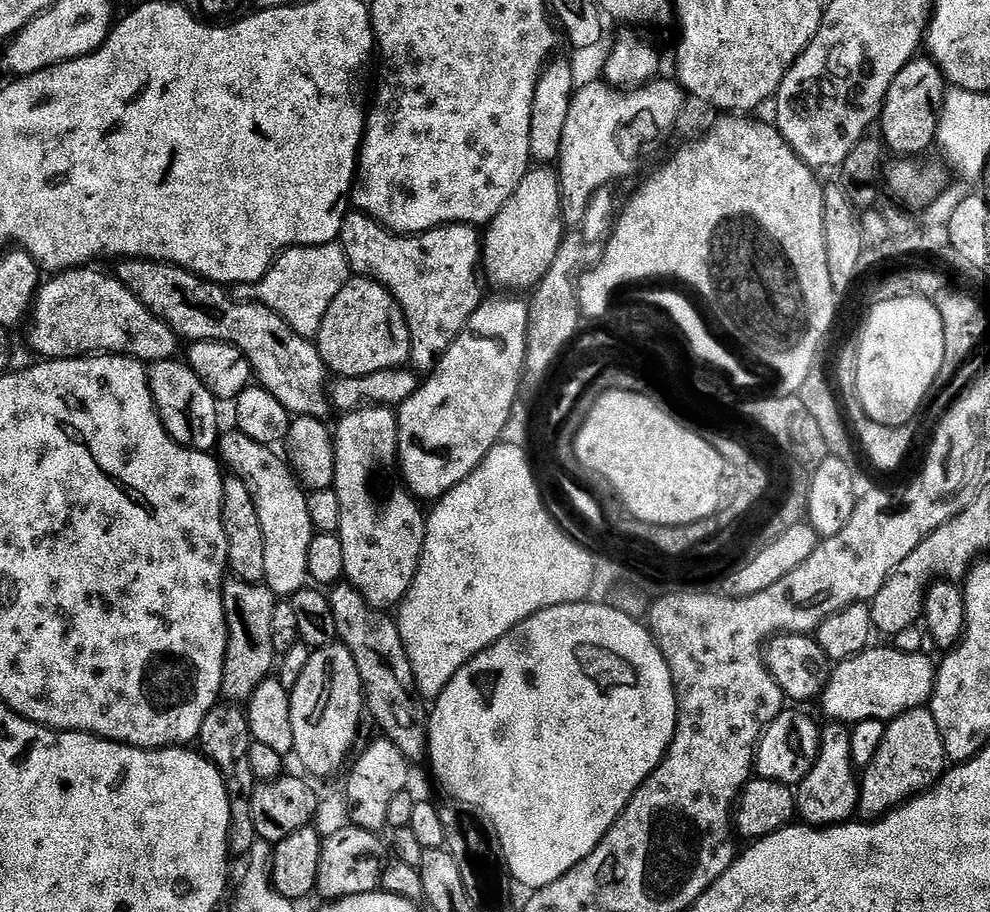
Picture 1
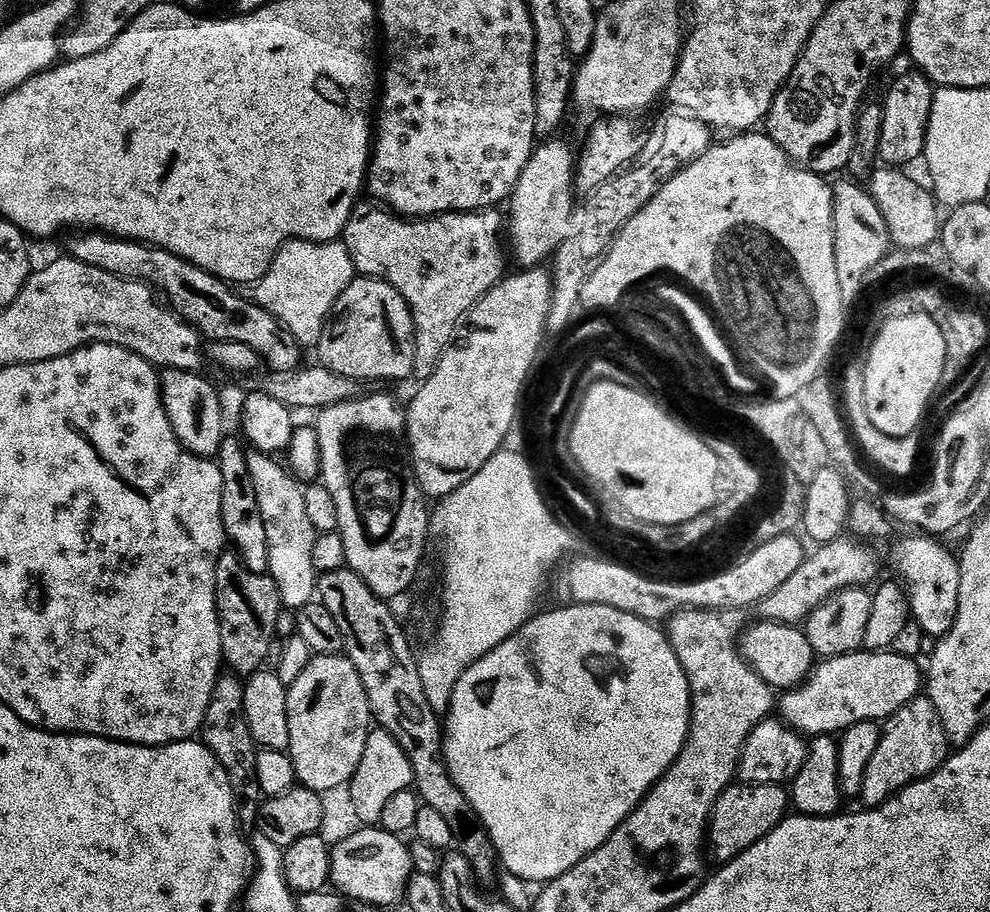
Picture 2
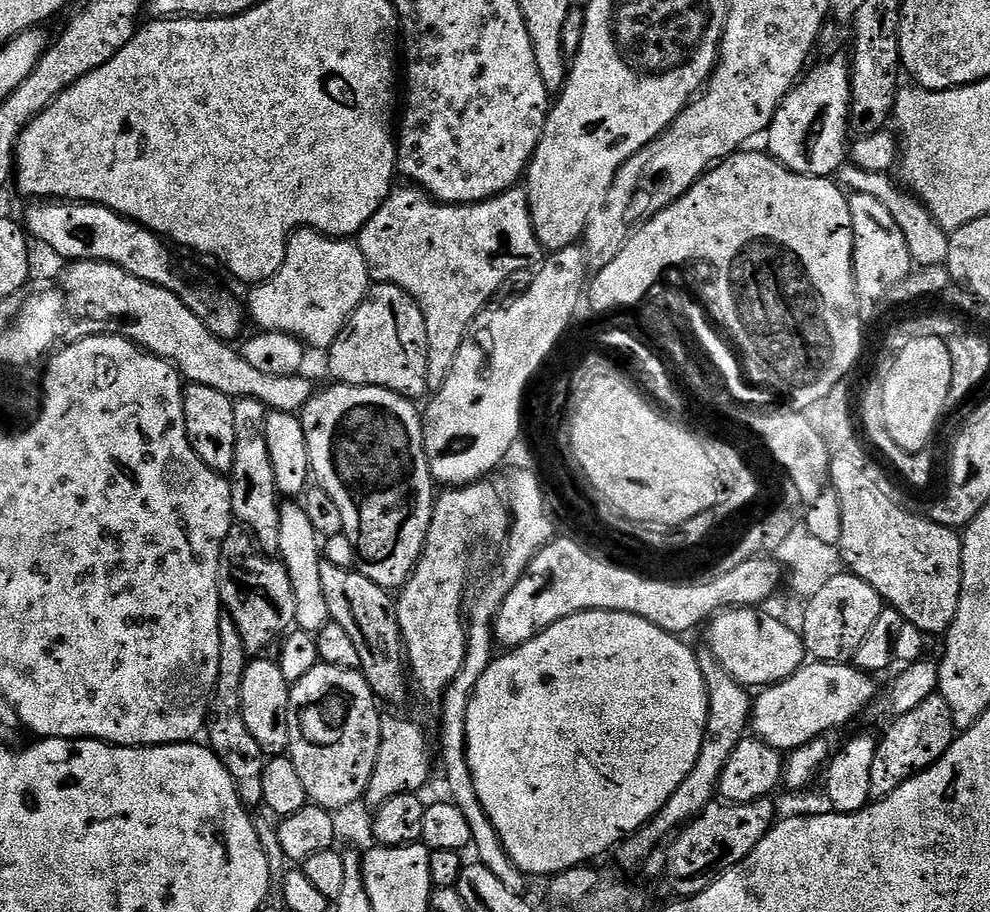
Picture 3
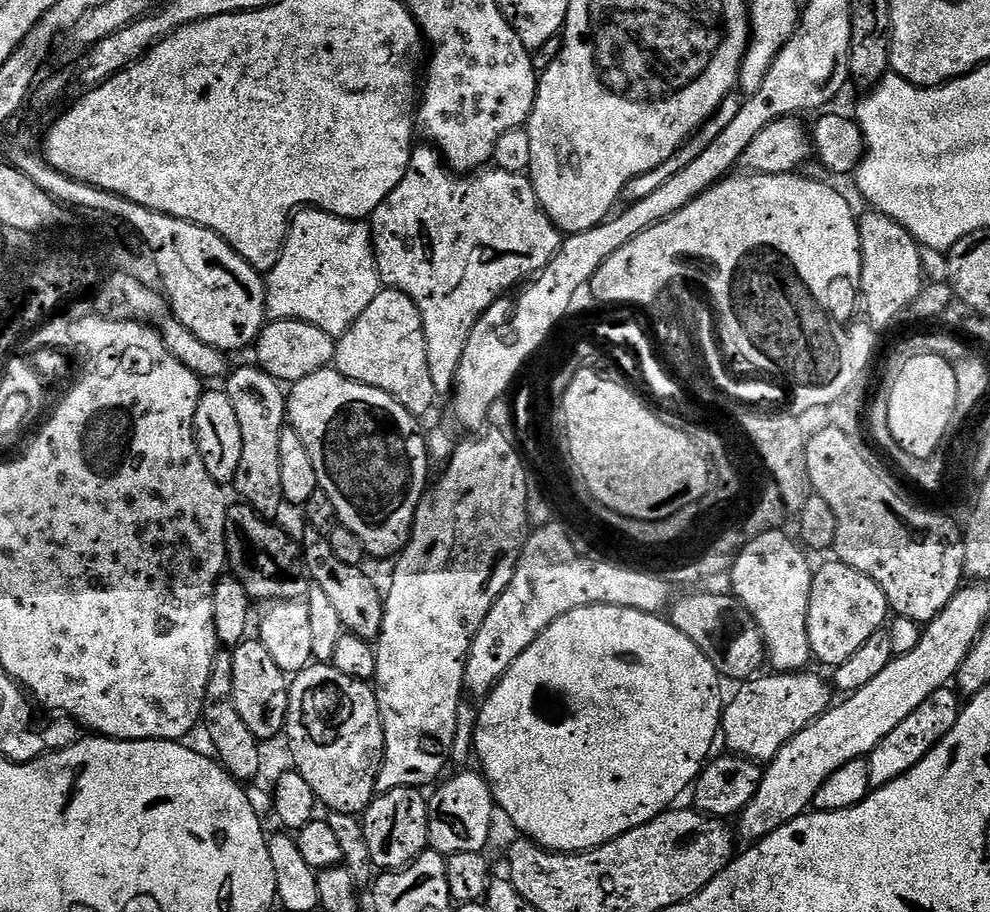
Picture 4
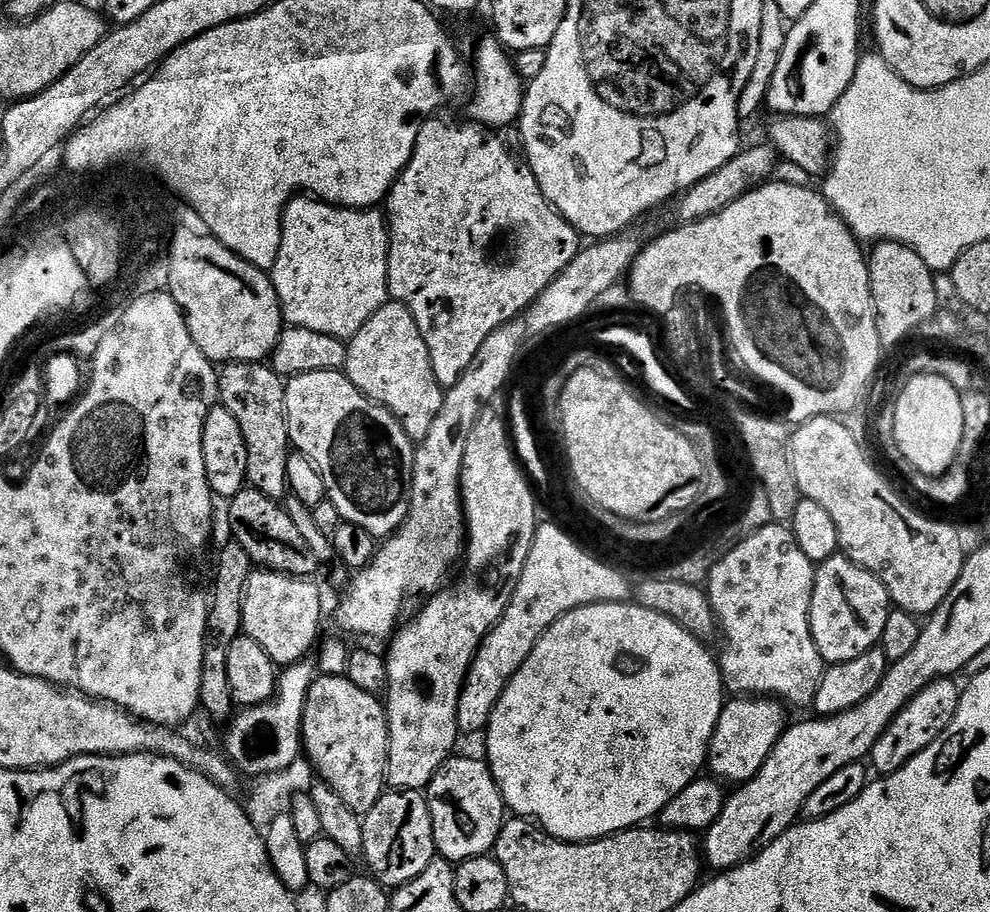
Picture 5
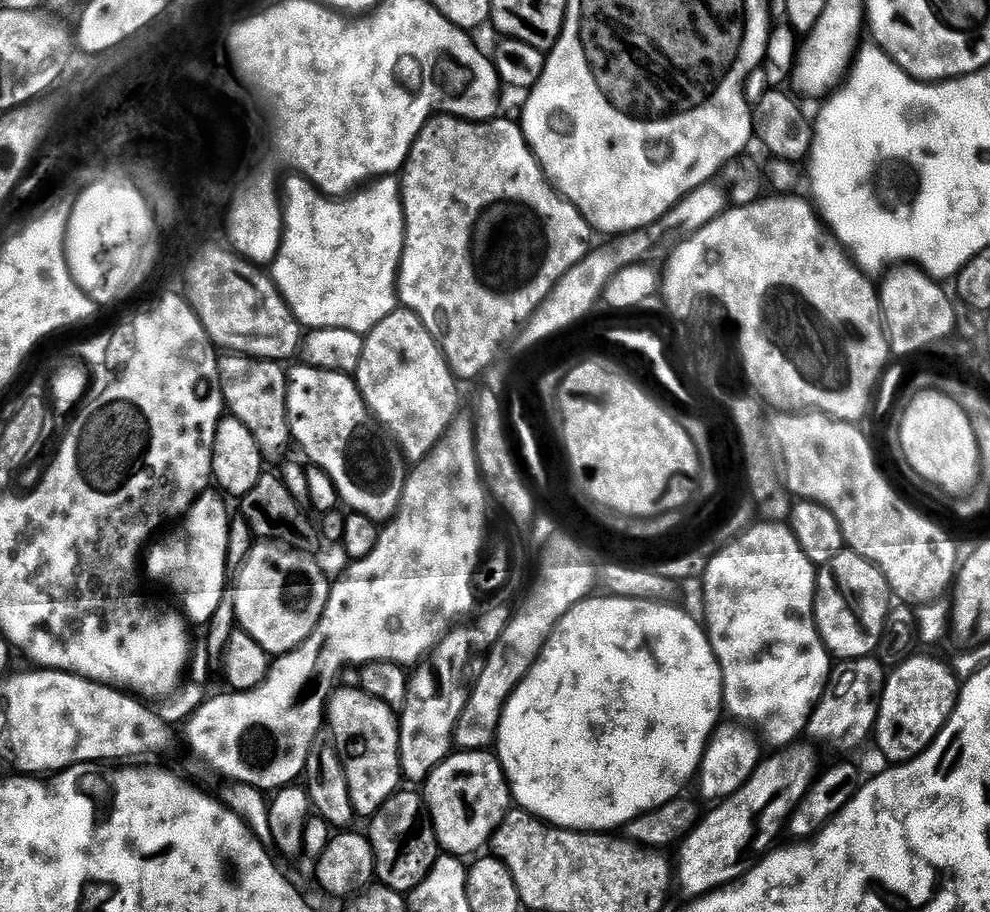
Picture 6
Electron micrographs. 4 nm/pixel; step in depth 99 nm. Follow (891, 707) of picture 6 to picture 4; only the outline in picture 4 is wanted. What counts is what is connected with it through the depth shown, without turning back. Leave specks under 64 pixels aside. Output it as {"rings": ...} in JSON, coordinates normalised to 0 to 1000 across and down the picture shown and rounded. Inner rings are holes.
{"rings":[[[961,753],[949,754],[939,761],[939,765],[935,765],[935,770],[931,770],[931,774],[919,783],[919,787],[907,792],[907,796],[903,796],[901,804],[884,822],[881,838],[884,859],[896,860],[899,855],[914,851],[966,795],[971,775],[971,764]]]}

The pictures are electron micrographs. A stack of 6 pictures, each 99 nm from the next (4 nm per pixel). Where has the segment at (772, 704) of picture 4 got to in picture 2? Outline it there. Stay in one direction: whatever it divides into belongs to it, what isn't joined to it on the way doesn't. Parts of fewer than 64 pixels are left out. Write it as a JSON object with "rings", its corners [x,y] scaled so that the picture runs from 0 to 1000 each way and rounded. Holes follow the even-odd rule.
{"rings":[[[870,713],[860,715],[857,719],[842,719],[825,727],[821,731],[820,740],[811,750],[793,758],[786,772],[786,781],[791,793],[798,799],[811,805],[816,809],[832,809],[836,803],[852,805],[864,794],[870,794],[876,789],[882,792],[896,791],[905,781],[922,771],[925,763],[931,759],[931,732],[924,728],[922,720],[917,717],[910,717],[904,713],[894,713],[891,715],[879,715]]]}

